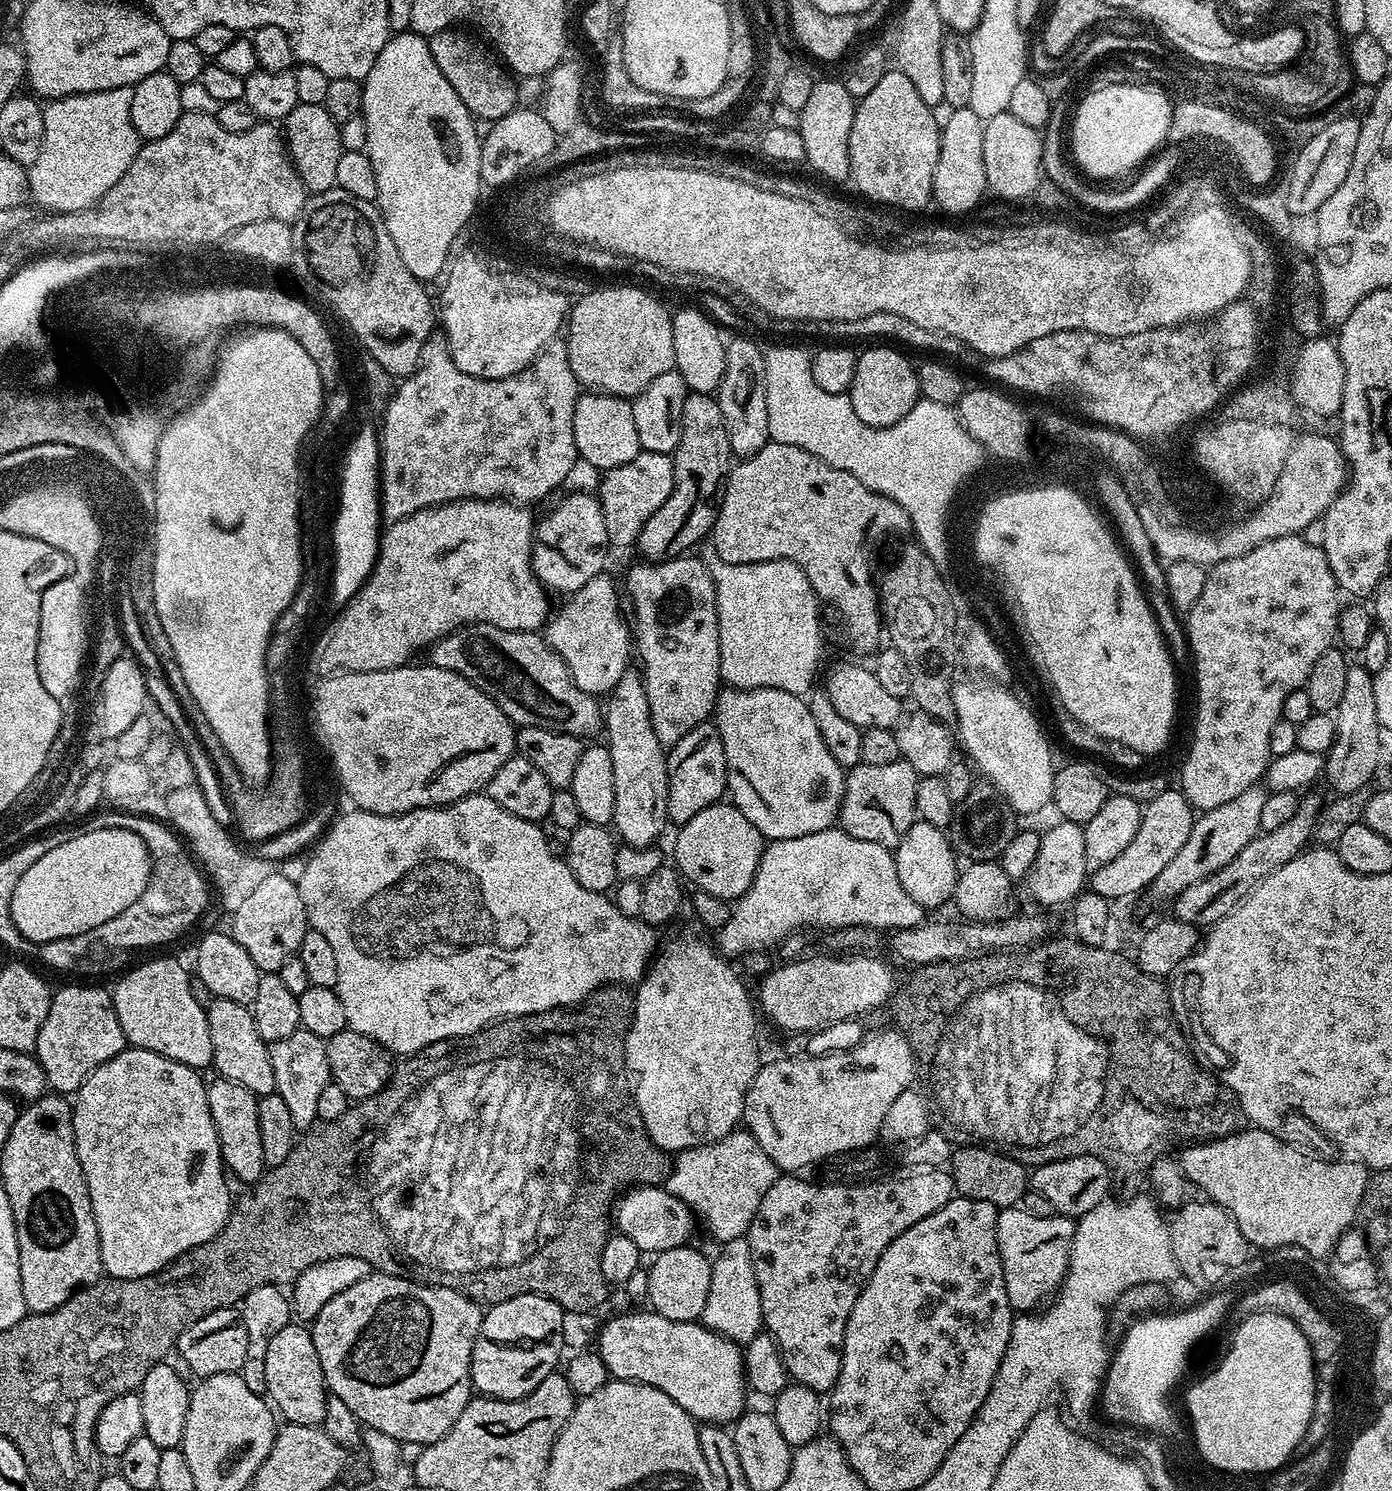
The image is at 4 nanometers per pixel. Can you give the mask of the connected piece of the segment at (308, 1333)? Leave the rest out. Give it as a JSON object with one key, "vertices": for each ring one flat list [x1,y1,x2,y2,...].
{"vertices":[[290,1322,282,1326,282,1330,278,1330,274,1338,270,1338,270,1346,266,1346,264,1365,266,1366,264,1392,274,1405,275,1411,289,1424,323,1425,330,1393,328,1385,324,1382,322,1362,318,1362,318,1350,314,1350,311,1327,300,1322]]}

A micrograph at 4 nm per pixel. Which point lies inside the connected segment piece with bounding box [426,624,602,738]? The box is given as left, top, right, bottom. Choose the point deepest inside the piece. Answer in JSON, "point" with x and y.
{"point":[519,671]}

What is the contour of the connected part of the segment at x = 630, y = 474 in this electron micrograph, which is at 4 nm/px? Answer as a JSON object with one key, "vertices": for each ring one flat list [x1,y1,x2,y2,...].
{"vertices":[[642,450,623,466,607,469,600,478,598,499,609,545,613,549,631,549,638,534,642,534,642,526,646,526,656,511,662,510,662,502,670,498,670,490,674,490,674,462,669,453]]}

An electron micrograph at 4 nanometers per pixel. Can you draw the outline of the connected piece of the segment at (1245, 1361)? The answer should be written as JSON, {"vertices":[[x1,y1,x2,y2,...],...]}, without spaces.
{"vertices":[[1253,1311,1252,1316,1248,1316,1236,1328,1236,1333,1232,1336,1232,1345,1223,1353,1226,1362,1223,1366,1215,1366,1208,1372,1210,1379,1200,1382,1200,1388,1192,1391,1192,1411,1193,1422,1190,1425,1194,1434,1200,1436,1200,1449,1210,1453,1211,1458,1217,1462,1224,1463,1224,1471,1227,1473,1230,1468,1264,1468,1270,1462,1278,1462,1283,1465,1293,1459,1296,1447,1300,1445,1300,1437,1306,1434,1310,1426,1310,1418,1314,1410,1318,1383,1316,1384,1316,1369,1318,1364,1313,1359,1311,1347,1308,1340,1303,1336,1302,1330,1288,1316,1280,1315,1279,1312,1258,1312]]}

